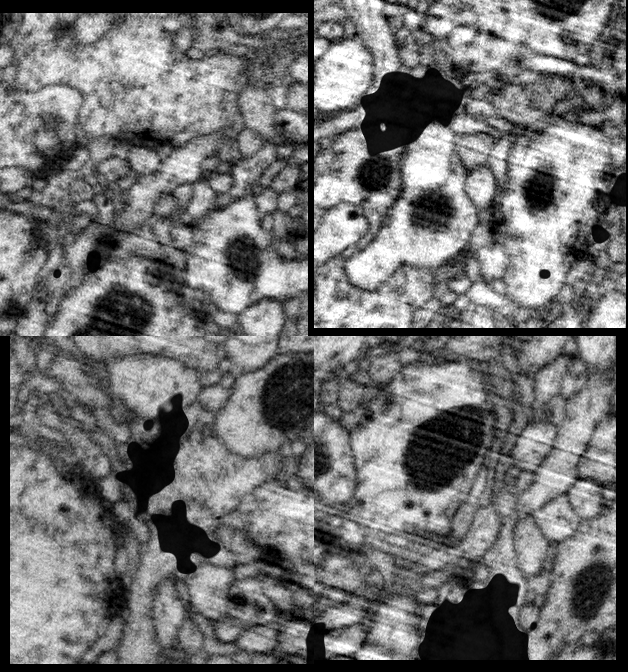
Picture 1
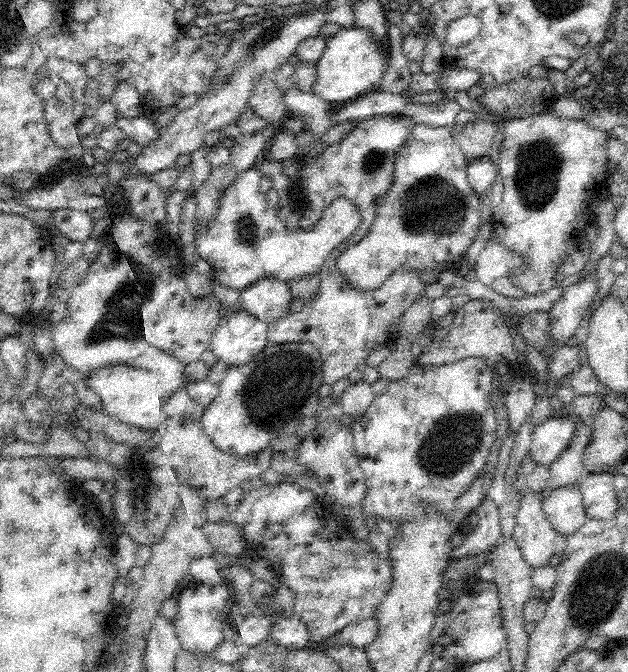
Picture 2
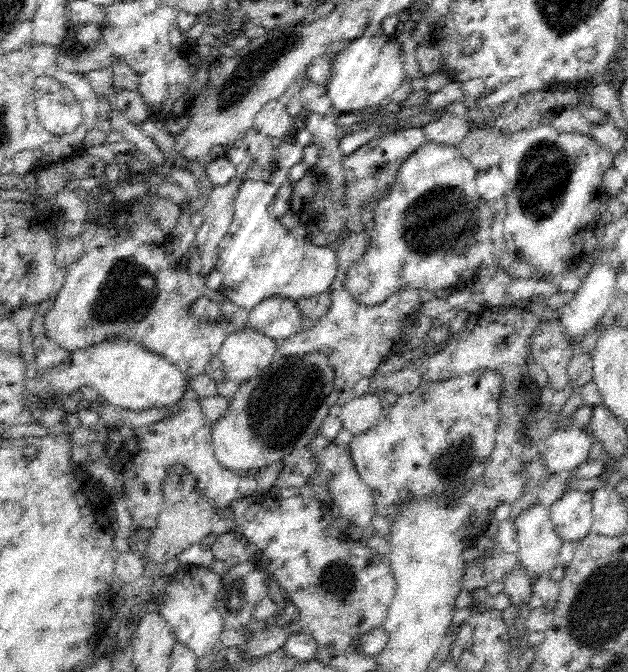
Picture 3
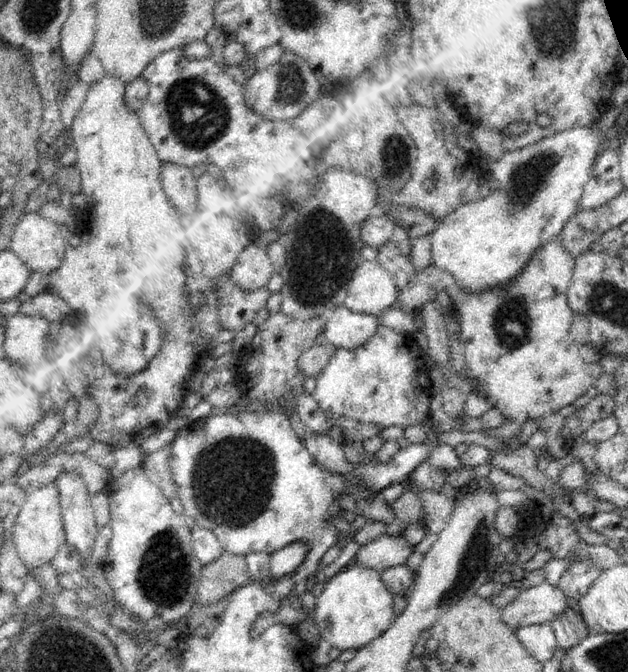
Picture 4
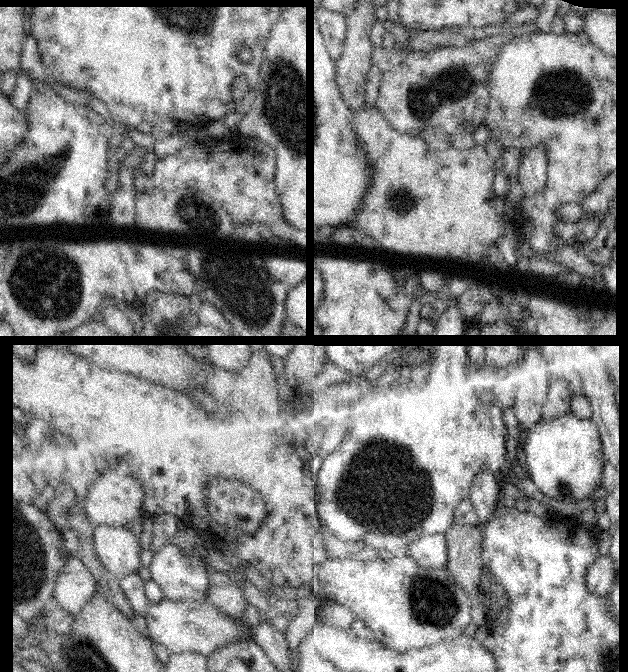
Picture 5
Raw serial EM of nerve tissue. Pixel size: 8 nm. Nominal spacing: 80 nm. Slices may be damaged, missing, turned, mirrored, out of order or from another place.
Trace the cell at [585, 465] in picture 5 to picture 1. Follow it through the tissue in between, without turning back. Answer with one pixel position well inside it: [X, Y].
[342, 76]

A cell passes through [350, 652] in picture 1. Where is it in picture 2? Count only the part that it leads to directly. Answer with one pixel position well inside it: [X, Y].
[362, 634]

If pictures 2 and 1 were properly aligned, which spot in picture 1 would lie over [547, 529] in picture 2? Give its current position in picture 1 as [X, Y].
[539, 531]

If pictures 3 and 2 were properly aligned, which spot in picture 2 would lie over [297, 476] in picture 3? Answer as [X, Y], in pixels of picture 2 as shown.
[292, 462]

